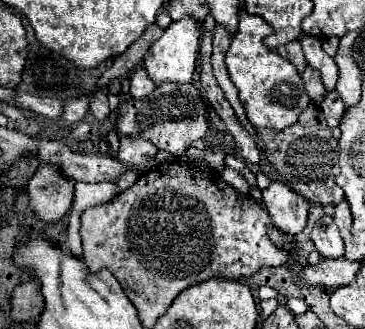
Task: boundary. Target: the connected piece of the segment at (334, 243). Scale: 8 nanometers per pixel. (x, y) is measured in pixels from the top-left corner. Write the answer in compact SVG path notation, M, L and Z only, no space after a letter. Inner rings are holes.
M323 215L313 231L311 231L311 241L315 243L315 249L323 259L339 259L343 257L343 239L339 235L337 225L333 223L331 215Z

